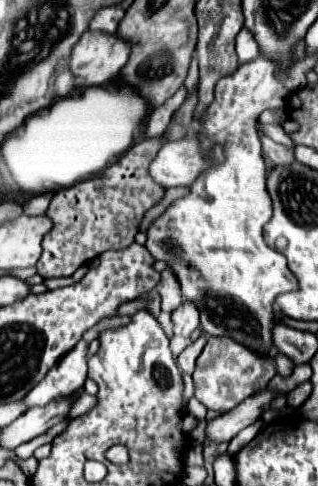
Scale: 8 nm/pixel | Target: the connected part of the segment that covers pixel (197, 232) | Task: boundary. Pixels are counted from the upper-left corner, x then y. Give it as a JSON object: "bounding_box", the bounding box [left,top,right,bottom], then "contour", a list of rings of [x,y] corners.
{"bounding_box":[145,56,299,356],"contour":[[[259,56],[257,60],[239,66],[233,74],[217,82],[215,100],[201,120],[199,134],[201,146],[205,150],[213,144],[225,146],[225,162],[203,172],[203,176],[193,182],[191,194],[177,200],[163,216],[153,222],[145,244],[147,250],[157,256],[157,260],[165,260],[177,274],[183,296],[197,304],[201,312],[201,326],[209,336],[229,336],[231,340],[261,356],[277,354],[277,348],[271,340],[271,330],[275,324],[275,298],[299,286],[297,278],[287,266],[285,256],[271,250],[261,236],[263,224],[271,218],[271,198],[265,188],[267,170],[261,158],[261,140],[257,136],[255,122],[263,110],[283,108],[289,100],[289,90],[283,84],[277,84],[273,70],[275,64],[265,60],[265,56]]]}

